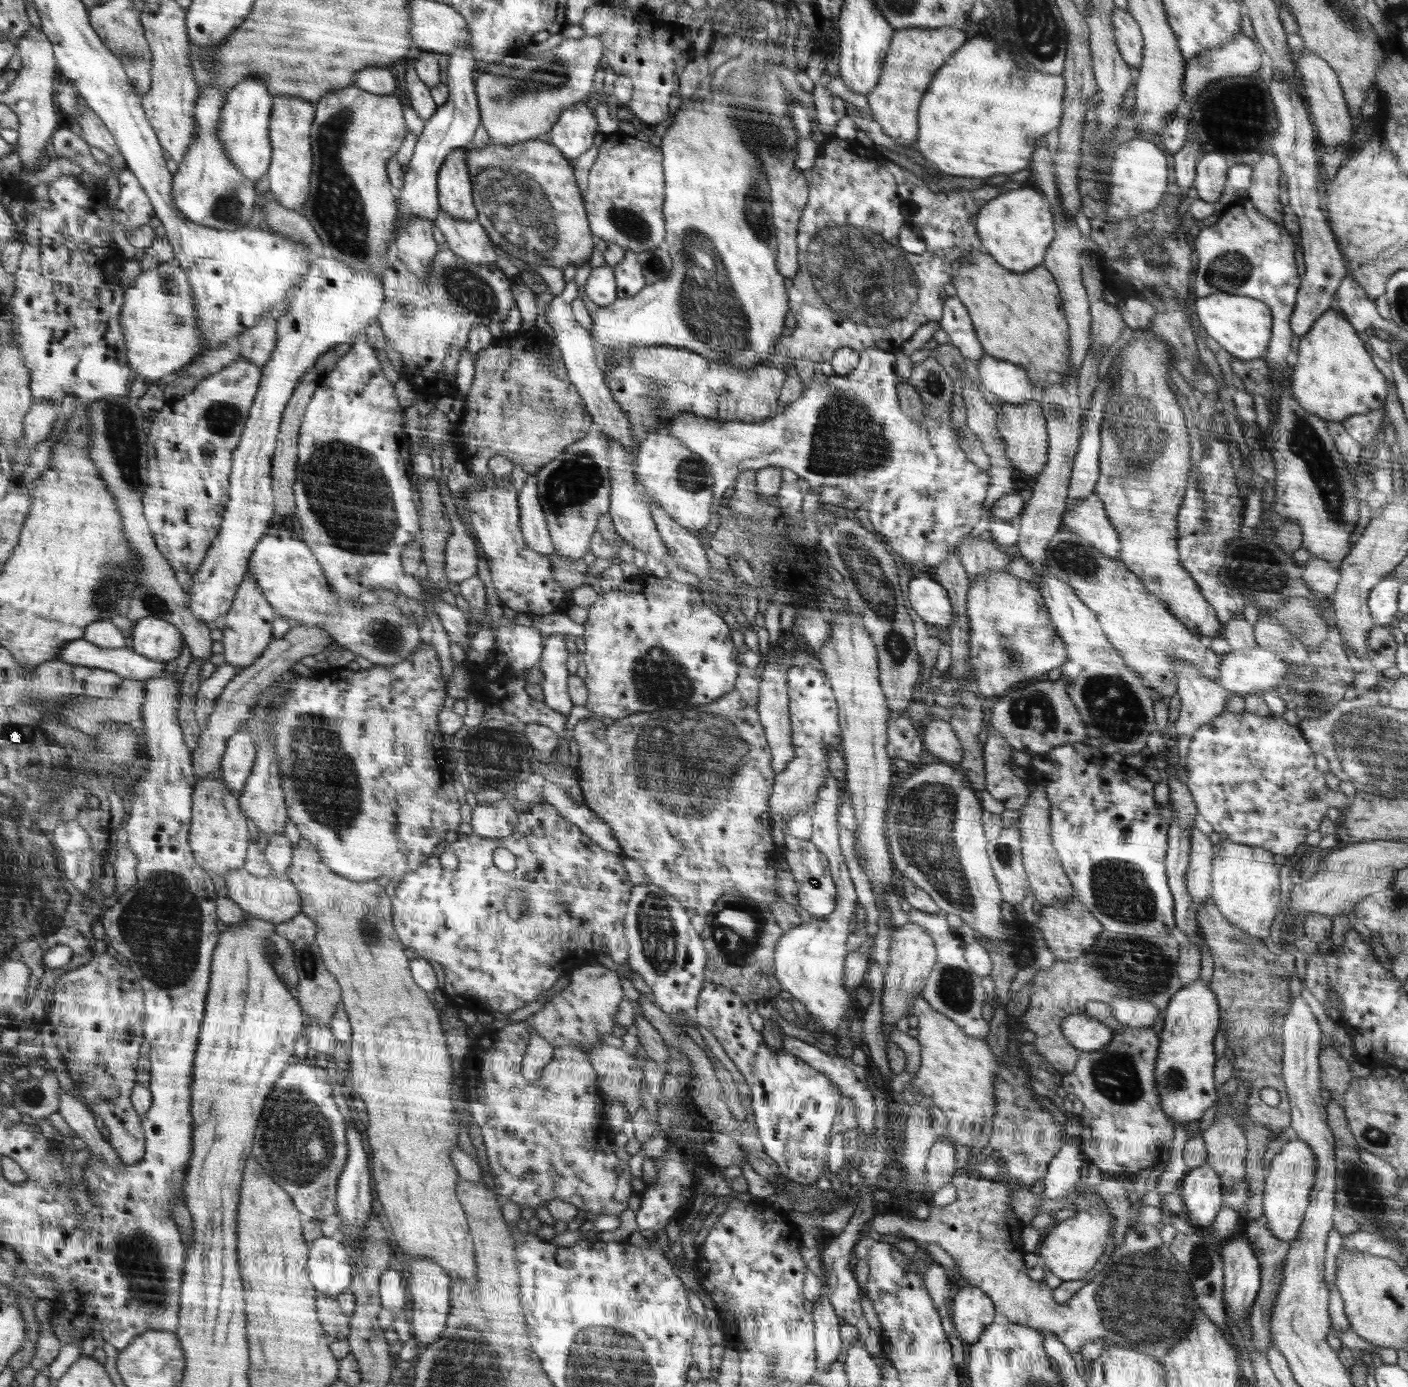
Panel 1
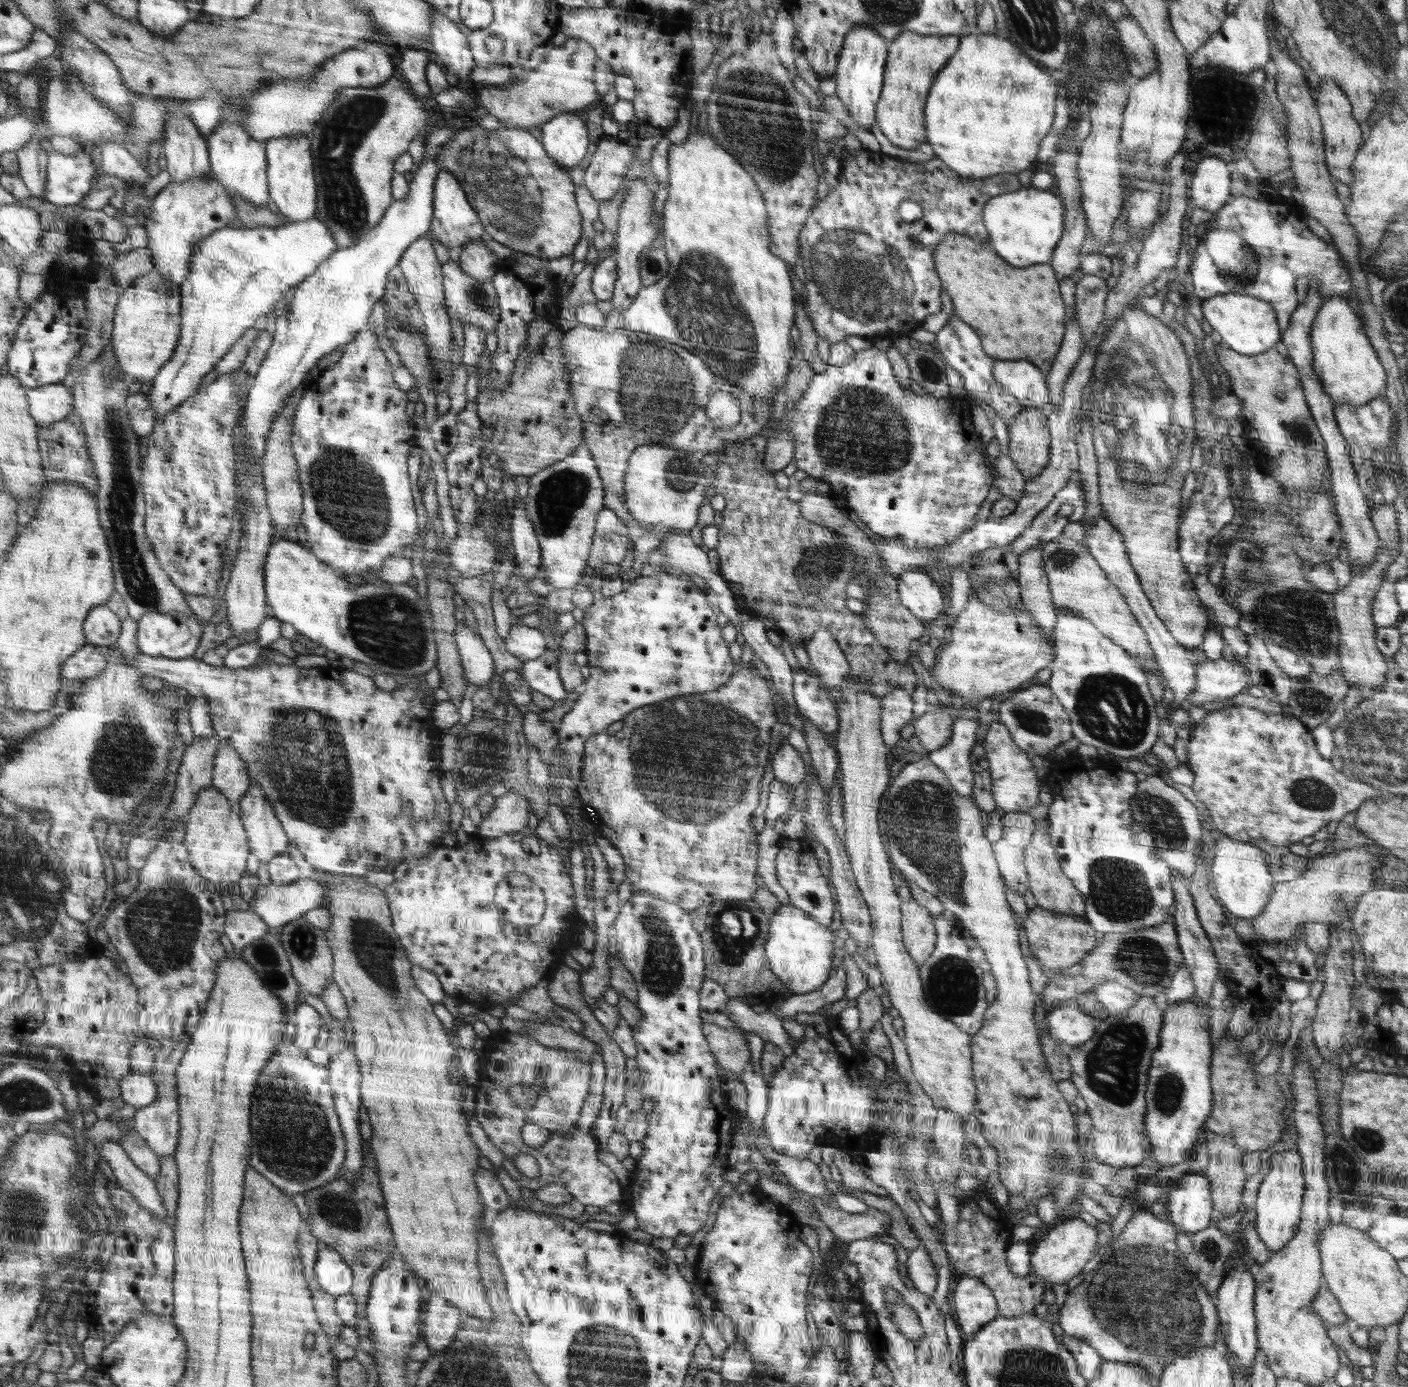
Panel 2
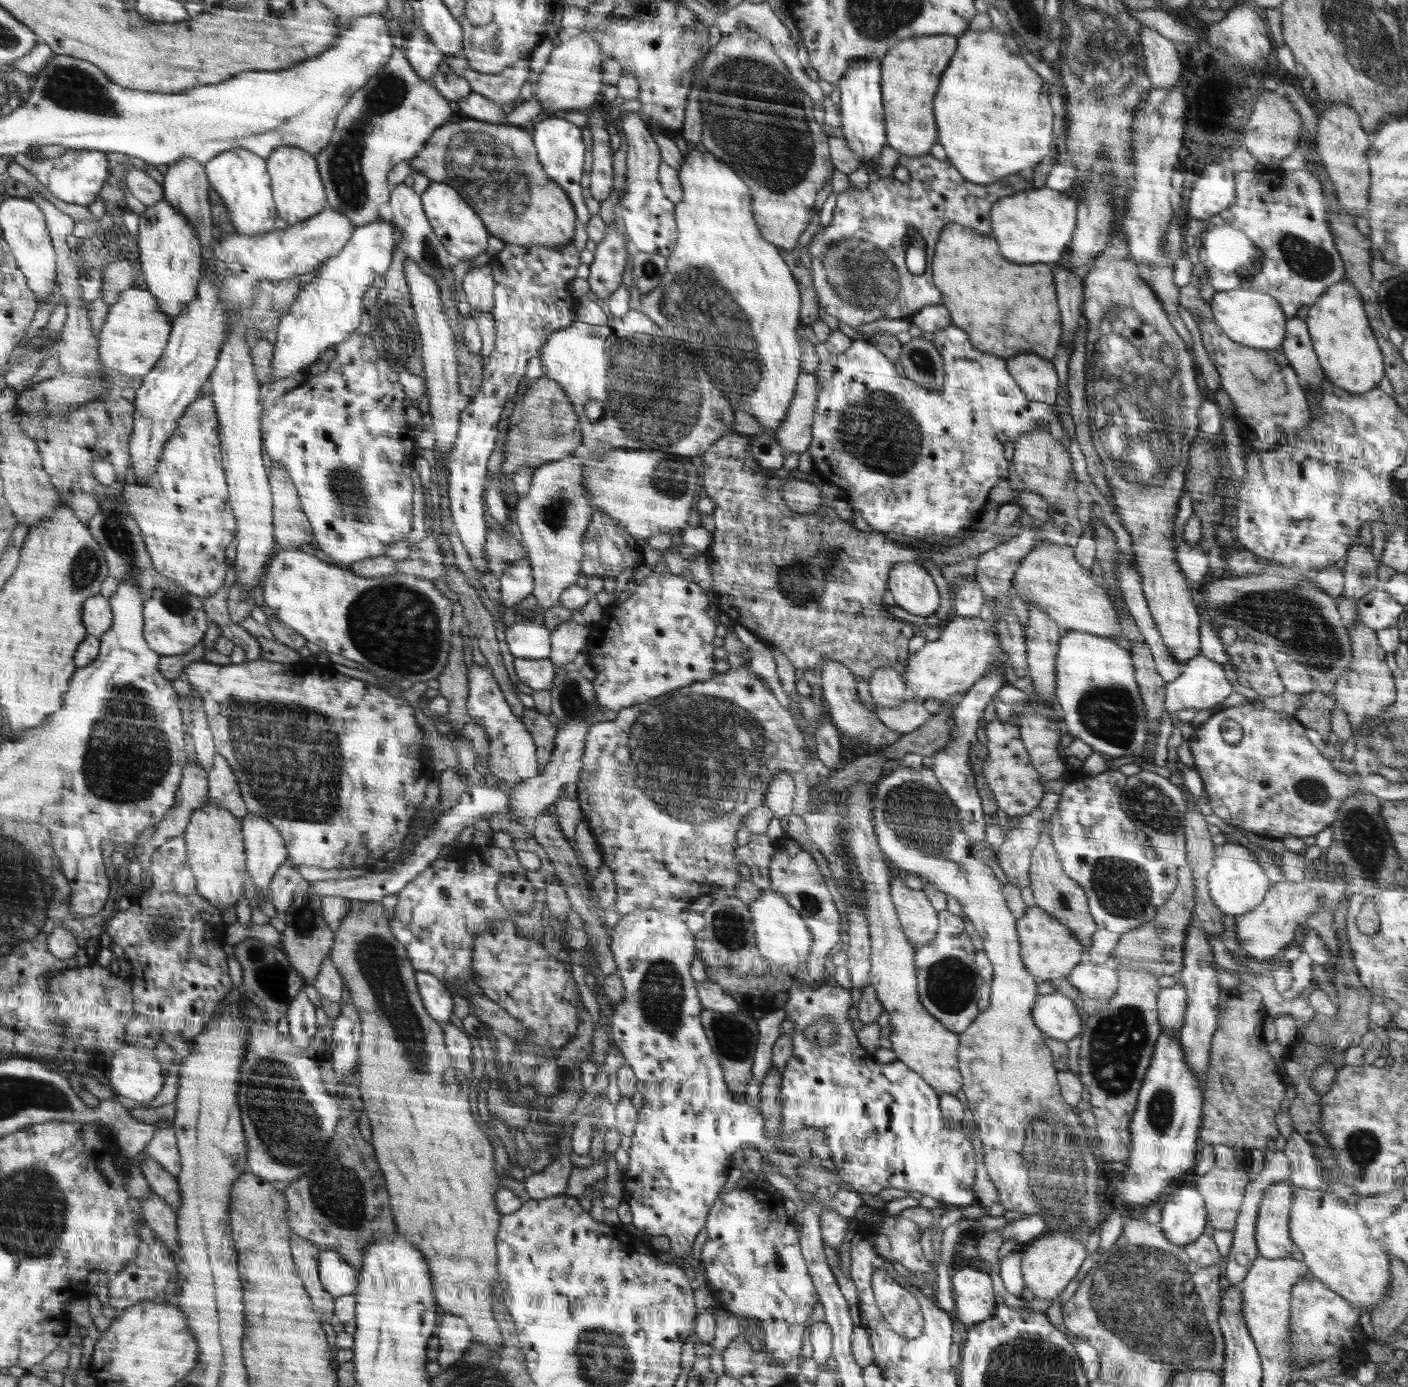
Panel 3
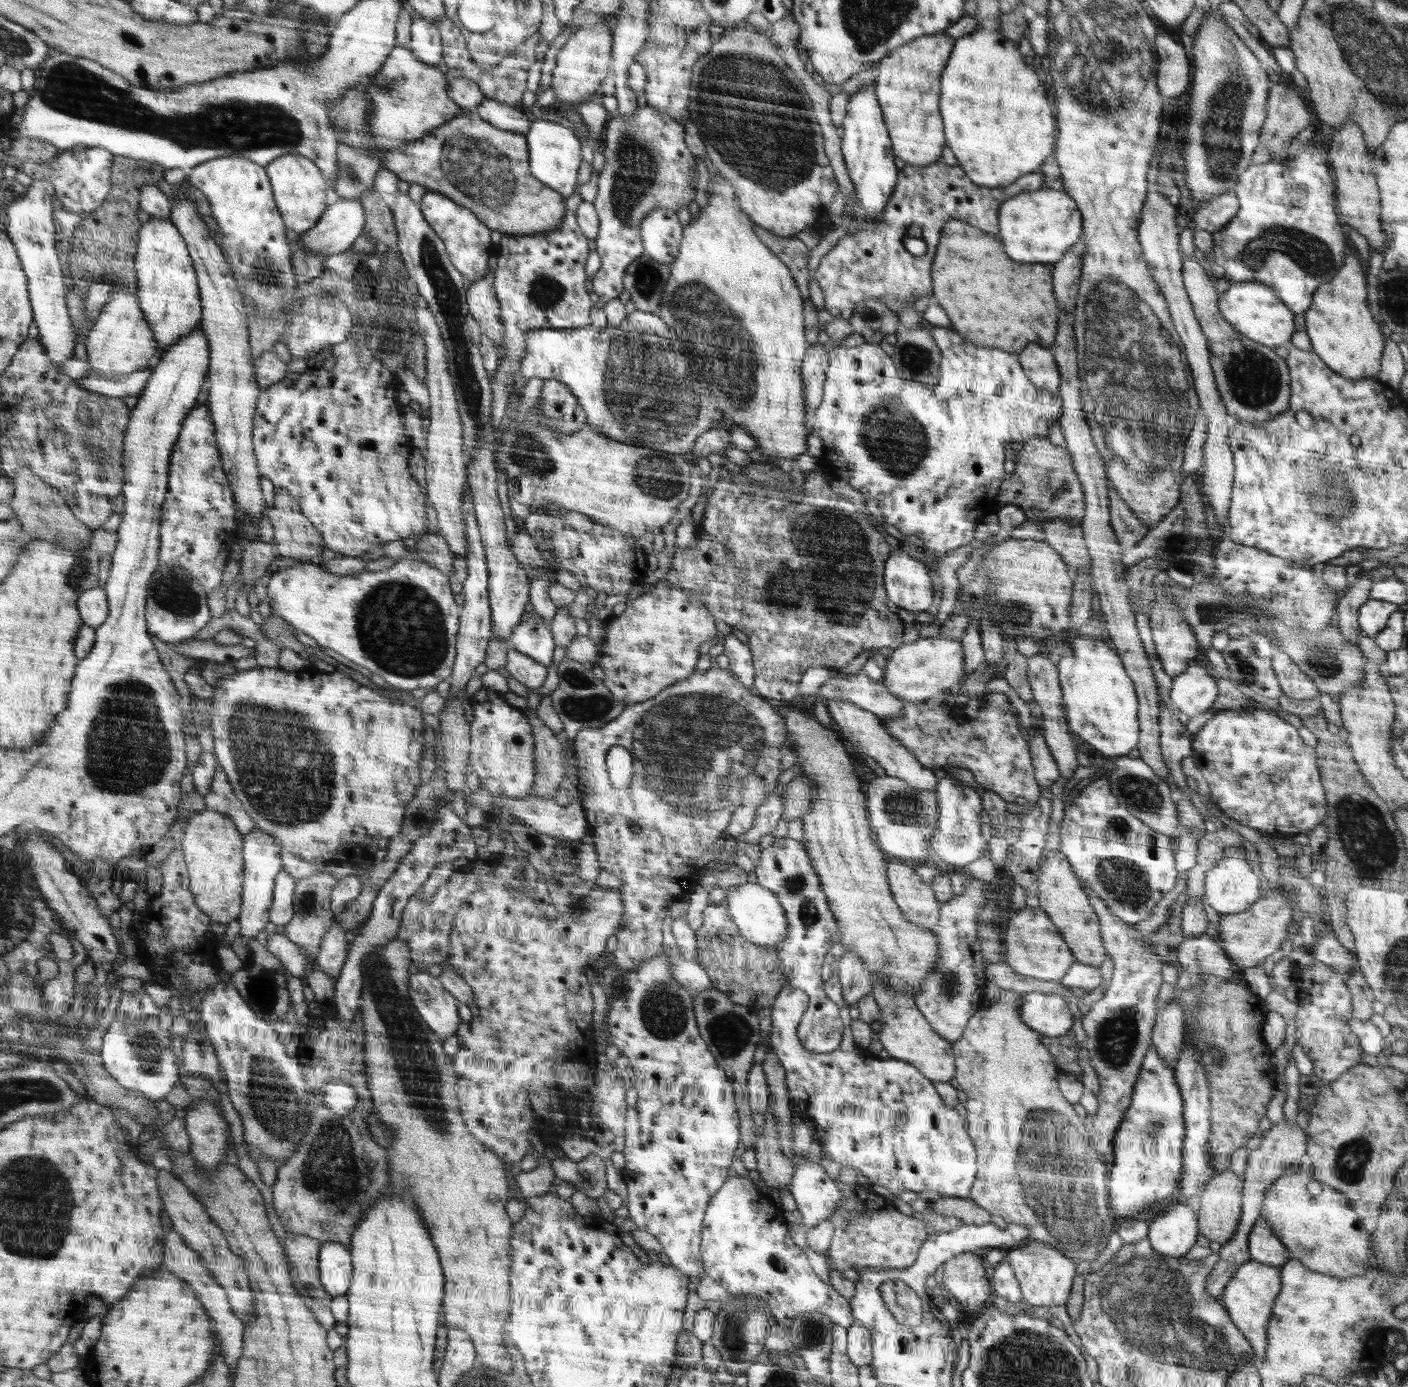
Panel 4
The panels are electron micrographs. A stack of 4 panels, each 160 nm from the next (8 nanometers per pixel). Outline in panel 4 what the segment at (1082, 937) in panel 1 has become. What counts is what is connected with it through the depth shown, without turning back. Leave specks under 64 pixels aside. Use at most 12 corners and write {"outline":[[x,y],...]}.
{"outline":[[1039,908],[1014,913],[1002,960],[1019,975],[1059,981],[1075,961]]}

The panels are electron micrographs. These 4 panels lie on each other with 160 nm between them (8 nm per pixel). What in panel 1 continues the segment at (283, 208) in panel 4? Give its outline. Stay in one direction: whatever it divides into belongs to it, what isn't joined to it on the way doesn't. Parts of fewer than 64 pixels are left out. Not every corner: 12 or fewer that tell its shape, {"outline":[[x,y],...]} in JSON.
{"outline":[[274,96],[267,178],[289,209],[310,192],[314,102]]}

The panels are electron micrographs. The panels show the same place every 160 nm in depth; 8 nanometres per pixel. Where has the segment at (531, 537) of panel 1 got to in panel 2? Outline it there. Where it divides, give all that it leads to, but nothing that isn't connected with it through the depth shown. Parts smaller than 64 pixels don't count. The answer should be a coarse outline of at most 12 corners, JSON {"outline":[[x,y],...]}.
{"outline":[[524,500],[512,517],[515,562],[532,580],[543,563]]}

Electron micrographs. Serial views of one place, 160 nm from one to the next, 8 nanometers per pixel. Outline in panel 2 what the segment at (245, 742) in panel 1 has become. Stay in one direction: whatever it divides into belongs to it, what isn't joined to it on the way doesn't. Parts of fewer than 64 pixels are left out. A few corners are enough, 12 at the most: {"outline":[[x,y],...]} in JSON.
{"outline":[[218,741],[213,787],[236,808],[251,787],[244,760]]}

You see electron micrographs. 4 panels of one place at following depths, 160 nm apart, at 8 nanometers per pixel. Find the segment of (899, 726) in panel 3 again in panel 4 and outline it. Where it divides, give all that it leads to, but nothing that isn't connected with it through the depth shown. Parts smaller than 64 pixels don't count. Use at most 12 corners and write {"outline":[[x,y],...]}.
{"outline":[[862,669],[831,673],[825,700],[848,699],[879,718],[899,716],[906,705]]}

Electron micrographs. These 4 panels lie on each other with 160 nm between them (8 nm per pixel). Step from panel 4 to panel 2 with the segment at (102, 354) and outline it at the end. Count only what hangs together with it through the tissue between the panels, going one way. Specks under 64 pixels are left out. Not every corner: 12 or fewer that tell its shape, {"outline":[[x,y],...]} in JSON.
{"outline":[[153,269],[123,290],[123,372],[152,381],[178,347],[181,288]]}

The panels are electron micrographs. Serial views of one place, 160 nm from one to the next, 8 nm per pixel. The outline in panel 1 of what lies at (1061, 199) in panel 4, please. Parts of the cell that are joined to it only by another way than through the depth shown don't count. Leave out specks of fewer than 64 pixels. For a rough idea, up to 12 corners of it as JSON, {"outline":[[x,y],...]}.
{"outline":[[1036,188],[979,210],[981,251],[1012,272],[1042,265],[1055,240],[1050,200]]}

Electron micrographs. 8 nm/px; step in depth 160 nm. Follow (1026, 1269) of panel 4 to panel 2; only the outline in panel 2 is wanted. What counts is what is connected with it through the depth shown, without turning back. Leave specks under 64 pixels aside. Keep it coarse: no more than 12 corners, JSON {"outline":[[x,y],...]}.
{"outline":[[1058,1221],[1034,1248],[1031,1274],[1067,1284],[1095,1256],[1097,1229]]}

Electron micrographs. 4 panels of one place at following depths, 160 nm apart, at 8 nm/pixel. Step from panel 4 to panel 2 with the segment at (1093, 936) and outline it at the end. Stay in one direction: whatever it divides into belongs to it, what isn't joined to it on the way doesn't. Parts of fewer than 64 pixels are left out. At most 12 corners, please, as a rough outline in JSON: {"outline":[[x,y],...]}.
{"outline":[[1046,830],[1028,844],[1032,896],[1046,911],[1086,919],[1082,892]]}

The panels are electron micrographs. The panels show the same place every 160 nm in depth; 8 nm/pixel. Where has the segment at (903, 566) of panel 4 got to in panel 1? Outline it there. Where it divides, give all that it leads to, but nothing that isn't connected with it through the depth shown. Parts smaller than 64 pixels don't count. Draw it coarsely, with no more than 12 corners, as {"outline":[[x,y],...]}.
{"outline":[[915,572],[908,596],[921,619],[949,630],[953,606],[939,581]]}

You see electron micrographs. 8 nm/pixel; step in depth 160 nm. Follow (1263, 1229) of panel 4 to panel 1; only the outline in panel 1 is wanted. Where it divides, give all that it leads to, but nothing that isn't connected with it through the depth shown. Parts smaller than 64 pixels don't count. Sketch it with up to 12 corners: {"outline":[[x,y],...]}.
{"outline":[[1303,1140],[1275,1154],[1263,1190],[1274,1238],[1296,1239],[1316,1182]]}

